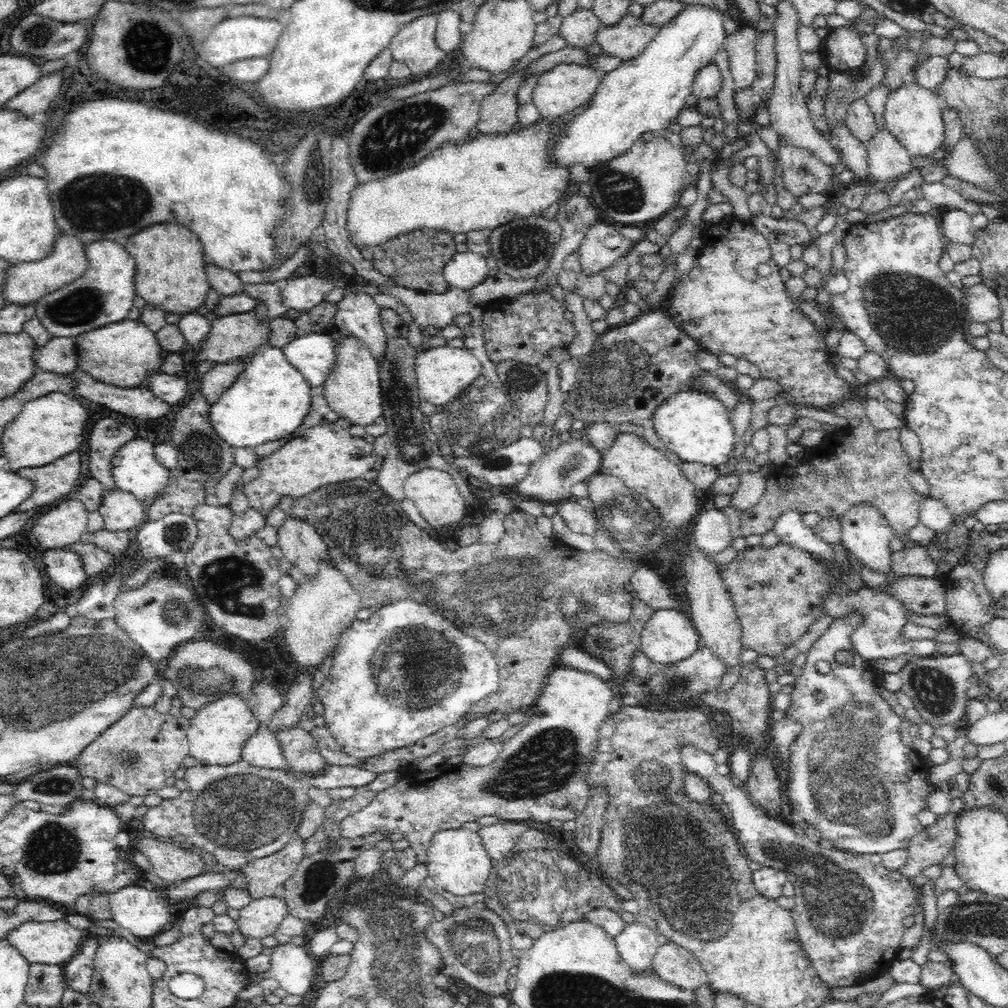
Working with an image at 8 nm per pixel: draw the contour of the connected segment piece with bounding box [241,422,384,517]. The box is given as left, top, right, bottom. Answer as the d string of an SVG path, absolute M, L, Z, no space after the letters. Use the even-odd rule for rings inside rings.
M330 423L308 428L300 437L293 438L269 456L258 460L260 474L241 489L249 506L258 513L268 514L270 508L282 506L284 498L299 499L321 486L352 479L375 481L384 464L384 457L378 456L373 444L363 438L352 436L349 430Z

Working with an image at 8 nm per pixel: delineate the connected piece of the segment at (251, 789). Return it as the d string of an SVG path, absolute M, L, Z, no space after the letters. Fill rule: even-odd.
M243 759L230 766L197 764L186 772L188 789L180 791L176 798L162 799L159 806L148 808L141 825L159 839L202 848L216 858L217 868L241 869L250 861L278 852L297 835L310 788L358 788L367 786L376 777L356 766L329 763L324 772L316 776L256 768Z

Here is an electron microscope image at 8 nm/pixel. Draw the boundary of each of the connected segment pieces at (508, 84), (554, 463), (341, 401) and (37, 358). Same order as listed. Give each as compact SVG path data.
M527 68L505 78L494 90L487 91L482 100L477 128L481 134L505 133L517 122L516 91L528 76Z
M575 435L556 449L546 451L530 467L529 473L513 487L507 488L507 495L516 494L526 499L540 501L544 504L554 503L572 498L571 492L574 484L586 481L599 472L603 451L589 444L587 437Z
M343 335L342 340L335 341L336 364L329 372L328 378L323 382L323 395L328 406L342 418L348 418L351 424L368 426L375 422L378 416L382 416L381 386L379 377L379 364L368 347L354 335Z
M51 336L46 344L33 348L32 358L38 369L70 374L77 369L76 343L73 337Z

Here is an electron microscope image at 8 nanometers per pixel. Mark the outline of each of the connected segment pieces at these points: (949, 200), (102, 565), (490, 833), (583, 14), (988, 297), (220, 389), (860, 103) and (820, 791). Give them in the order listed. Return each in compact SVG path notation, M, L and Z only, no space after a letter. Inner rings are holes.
M942 182L923 184L921 188L925 200L930 202L932 207L941 208L946 211L964 210L964 212L971 216L981 212L982 204L964 199L958 192L946 187Z
M80 540L74 544L66 545L63 549L65 552L78 554L85 573L91 579L95 579L97 574L108 572L110 566L118 565L118 561L114 556L92 543L82 543Z
M502 821L483 826L478 830L484 848L493 861L505 861L508 853L516 846L519 836L529 828L520 821Z
M578 7L563 17L558 33L566 39L567 46L583 49L595 43L594 35L600 27L600 19L591 9Z
M984 284L963 288L966 292L967 318L971 322L988 322L1001 315L1000 299L996 292Z
M244 361L212 365L201 377L201 391L208 406L214 404L220 395L231 387L237 376L245 369Z
M864 97L857 98L850 104L844 123L852 132L852 135L864 145L870 141L877 132L876 117L870 111Z
M852 612L852 615L845 617L844 619L834 619L828 630L824 632L823 636L820 636L810 651L807 653L806 665L801 669L802 675L797 677L794 684L794 692L790 694L792 704L790 708L786 710L785 716L791 718L794 722L801 724L800 734L793 740L790 747L790 757L788 760L788 784L786 784L786 792L788 792L788 800L790 806L790 813L793 819L803 819L808 824L812 824L821 832L821 838L831 840L833 847L843 851L850 851L857 855L864 854L869 856L871 854L884 854L892 852L896 849L907 849L911 843L912 838L919 832L922 832L924 827L920 825L920 822L916 818L916 815L920 810L924 810L926 806L927 796L930 794L932 785L929 782L929 769L925 758L920 756L915 749L904 745L901 741L901 735L899 734L901 719L896 713L892 711L892 708L882 696L878 693L878 681L874 670L869 666L868 662L864 661L854 649L852 645L852 634L860 628L860 624L864 621L863 612ZM850 651L852 653L852 664L850 666L842 666L835 658L836 652ZM818 661L827 661L831 665L829 674L821 674L816 670ZM815 692L824 692L824 698L822 700L816 700L813 698Z

